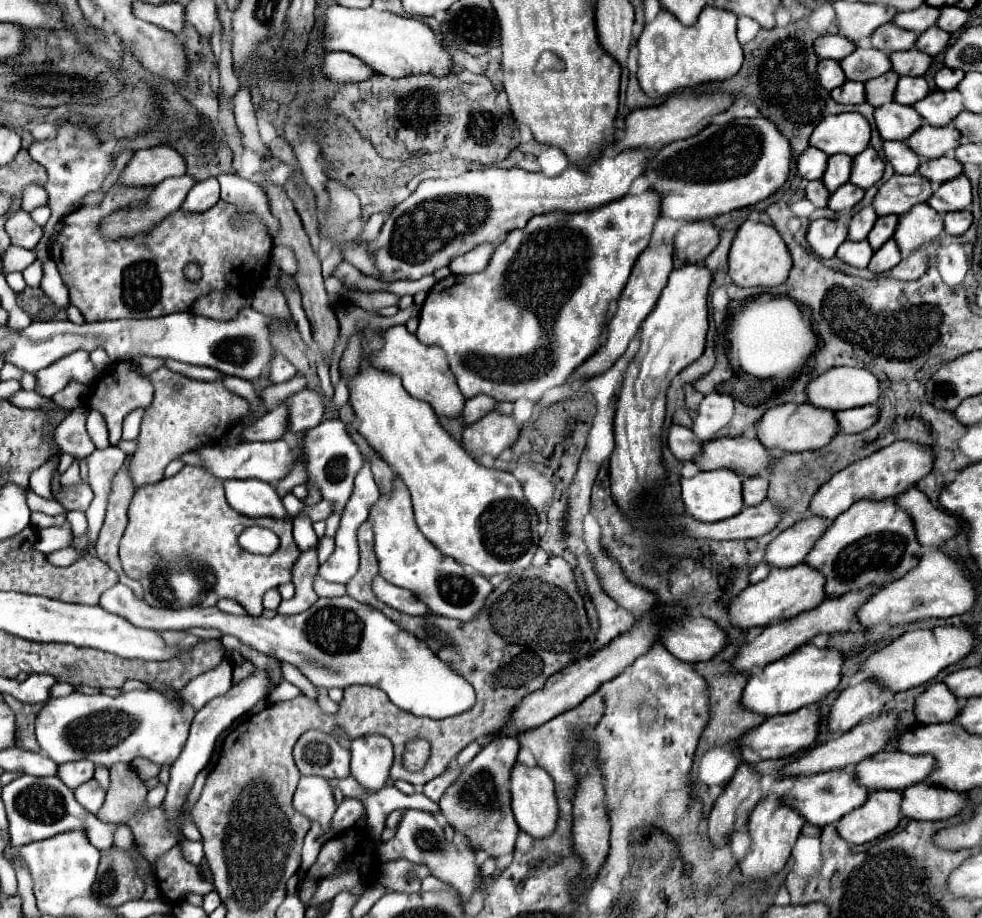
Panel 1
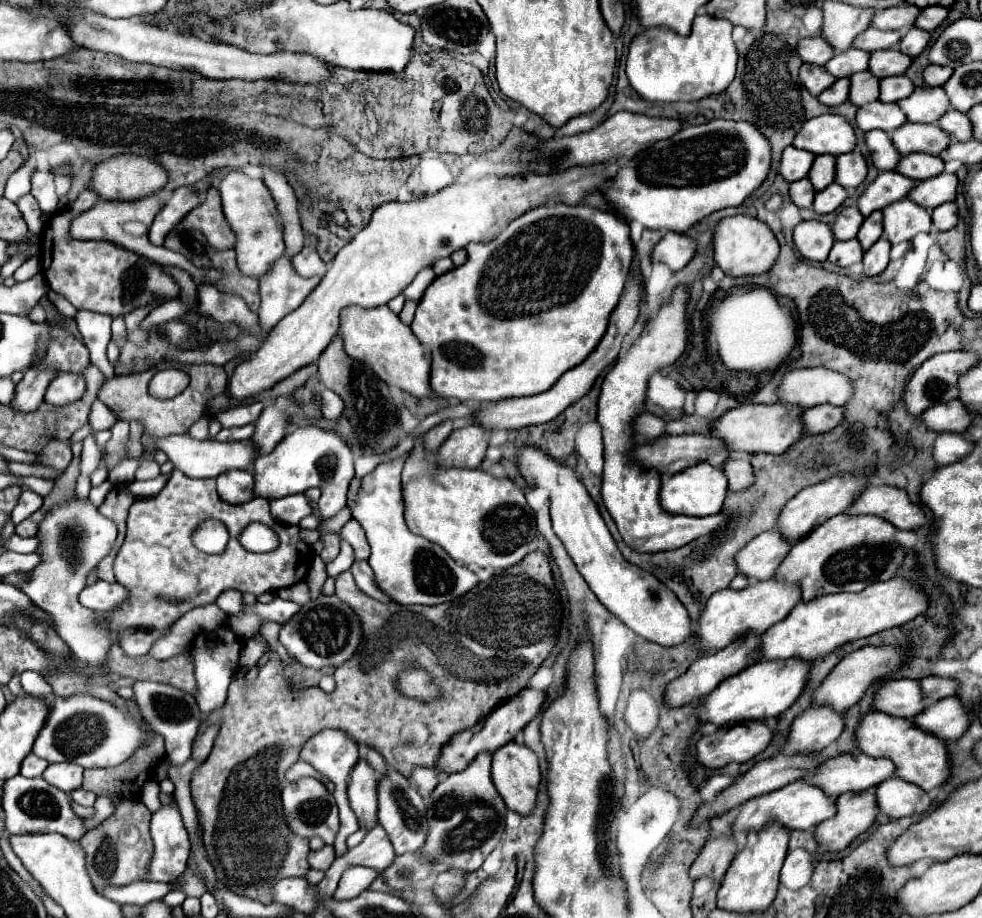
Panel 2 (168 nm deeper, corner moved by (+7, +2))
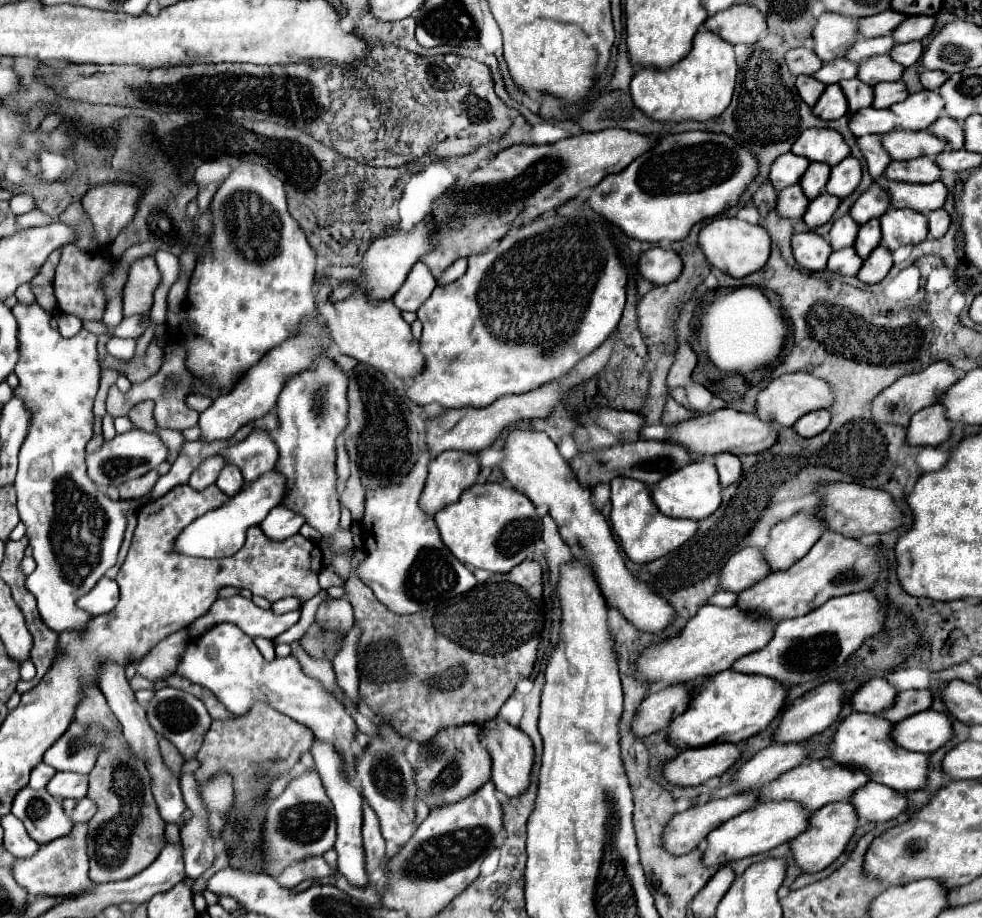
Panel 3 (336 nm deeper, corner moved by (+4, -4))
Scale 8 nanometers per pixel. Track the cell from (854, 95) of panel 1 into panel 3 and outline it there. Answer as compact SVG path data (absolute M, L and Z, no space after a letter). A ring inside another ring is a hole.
M827 85L827 89L823 91L823 97L811 107L811 113L815 117L825 119L825 121L839 119L839 117L847 115L847 99L845 99L841 87L839 85Z

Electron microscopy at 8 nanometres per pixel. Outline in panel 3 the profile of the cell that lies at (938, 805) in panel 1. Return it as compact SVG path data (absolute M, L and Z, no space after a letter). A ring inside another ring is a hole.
M867 781L861 789L857 789L851 795L849 803L855 809L859 823L889 821L895 819L899 813L903 813L907 807L907 799L903 793L893 791L875 781Z

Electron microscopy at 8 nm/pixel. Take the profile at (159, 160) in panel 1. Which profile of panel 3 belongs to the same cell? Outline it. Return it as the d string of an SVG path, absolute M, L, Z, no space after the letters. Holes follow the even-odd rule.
M105 183L87 191L81 205L93 223L93 239L111 245L119 231L133 219L141 187L129 183Z

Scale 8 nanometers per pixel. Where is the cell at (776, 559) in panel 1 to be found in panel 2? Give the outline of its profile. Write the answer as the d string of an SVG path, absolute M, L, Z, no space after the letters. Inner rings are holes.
M778 531L760 533L736 555L736 563L740 573L744 573L746 577L766 581L776 575L776 569L790 549L792 541L784 539L784 535L780 535Z

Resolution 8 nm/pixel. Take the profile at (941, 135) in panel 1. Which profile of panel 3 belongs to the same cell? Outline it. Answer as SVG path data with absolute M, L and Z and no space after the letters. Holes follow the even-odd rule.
M893 129L881 137L881 143L885 151L891 155L891 159L897 161L909 161L921 155L933 157L945 151L945 141L939 141L929 131L899 131Z

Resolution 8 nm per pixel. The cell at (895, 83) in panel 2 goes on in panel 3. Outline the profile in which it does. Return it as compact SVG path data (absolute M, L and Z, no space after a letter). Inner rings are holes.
M895 81L895 83L877 83L873 87L875 91L875 99L873 99L873 107L875 109L889 109L893 103L905 101L907 99L907 87L903 81ZM879 103L889 103L889 105L879 105Z

